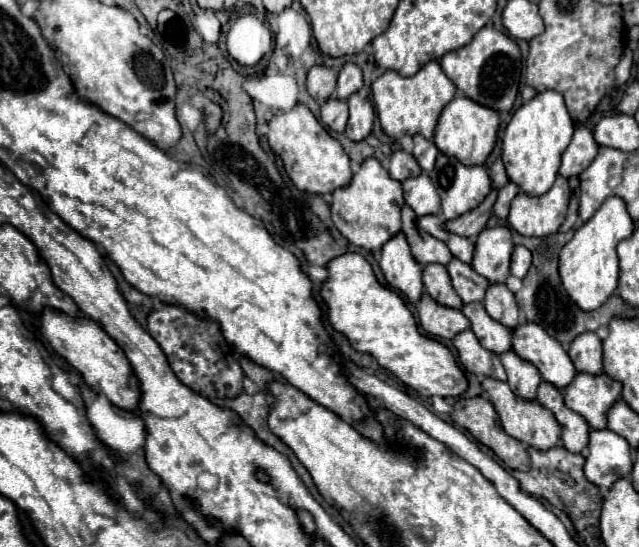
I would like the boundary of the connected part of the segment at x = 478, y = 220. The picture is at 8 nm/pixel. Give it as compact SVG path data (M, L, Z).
M493 189L477 209L469 211L453 221L445 221L445 229L459 237L477 237L485 229L485 223L493 213L495 197L497 197L497 189Z

